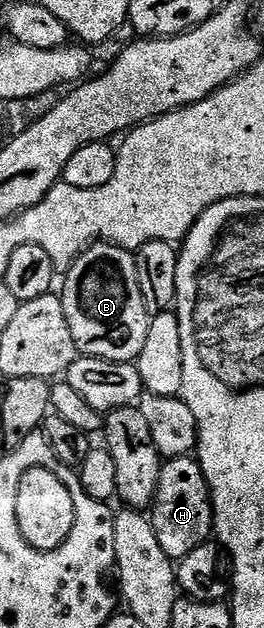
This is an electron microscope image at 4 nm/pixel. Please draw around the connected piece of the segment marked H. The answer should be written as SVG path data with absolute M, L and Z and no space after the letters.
M194 457L168 459L163 462L158 488L154 494L152 504L152 522L156 529L156 538L160 540L160 549L168 553L168 557L175 561L188 557L196 545L207 542L214 529L214 506L210 504L210 487L202 472L202 464Z

